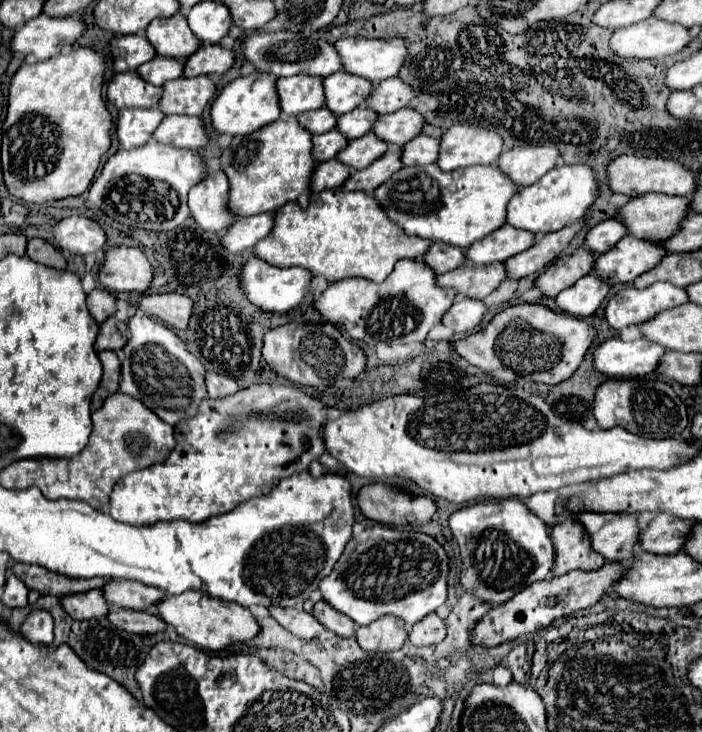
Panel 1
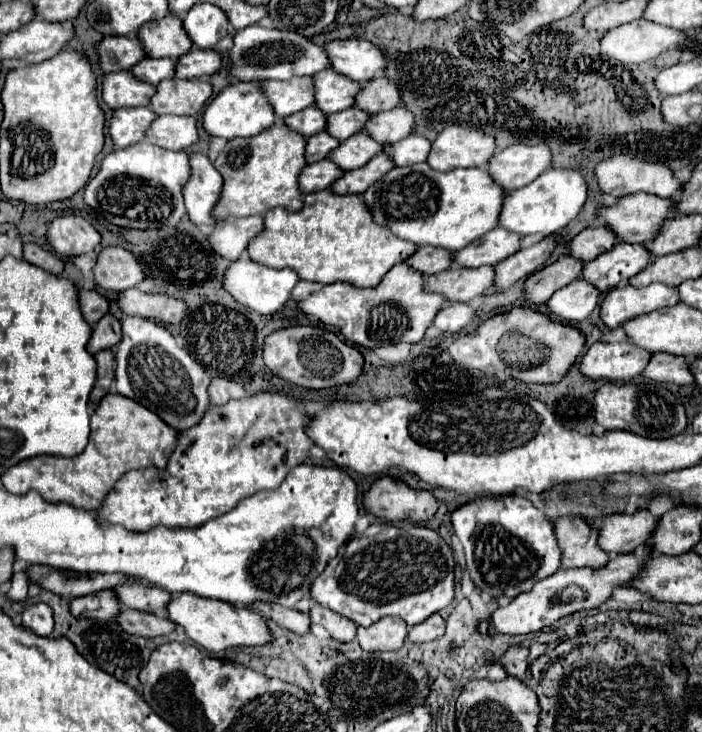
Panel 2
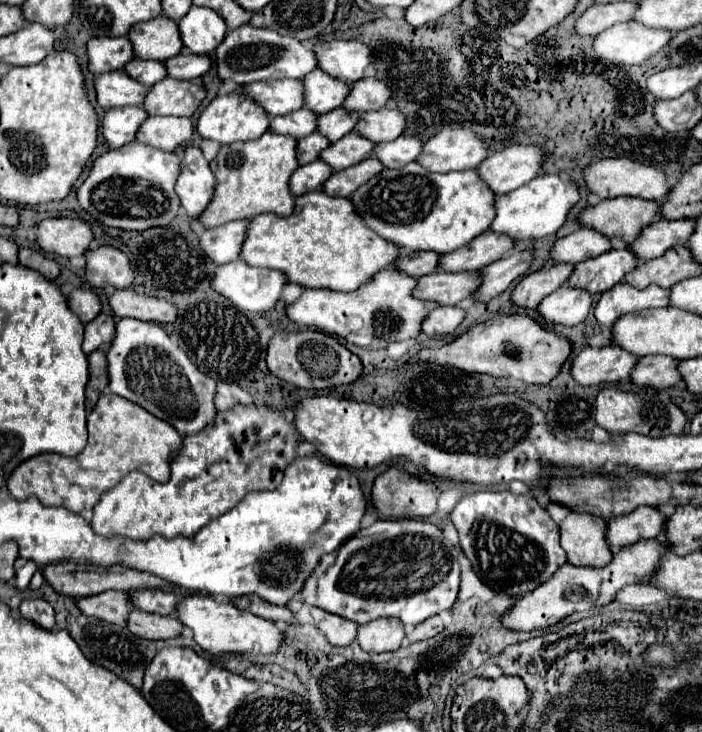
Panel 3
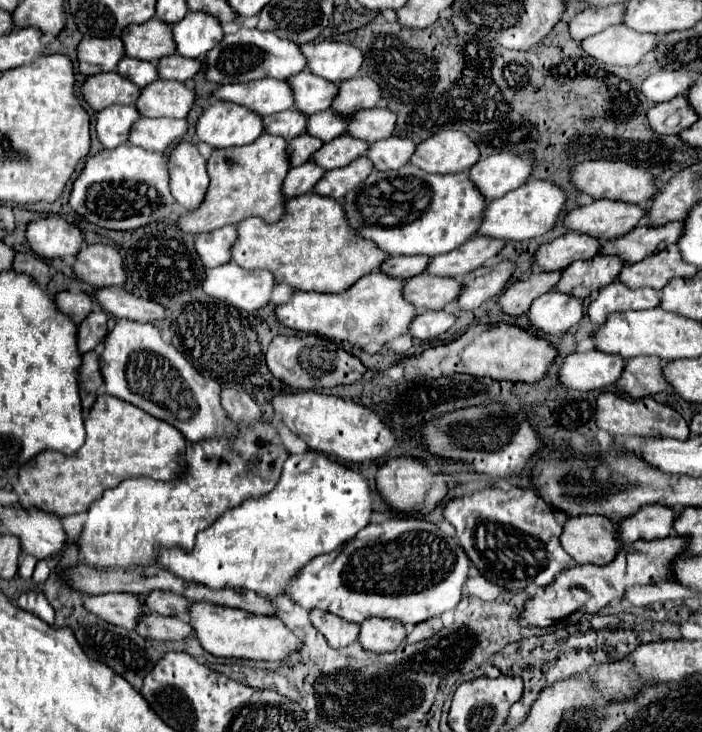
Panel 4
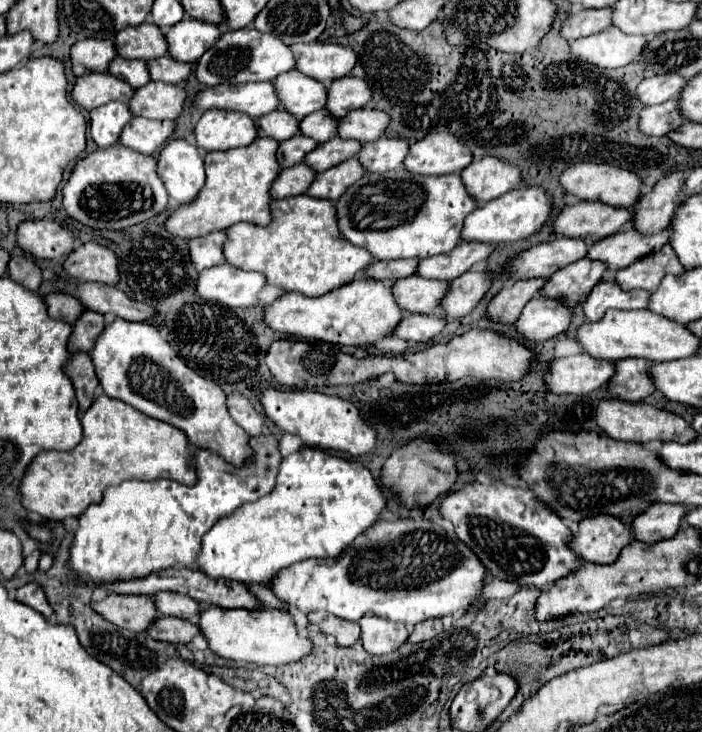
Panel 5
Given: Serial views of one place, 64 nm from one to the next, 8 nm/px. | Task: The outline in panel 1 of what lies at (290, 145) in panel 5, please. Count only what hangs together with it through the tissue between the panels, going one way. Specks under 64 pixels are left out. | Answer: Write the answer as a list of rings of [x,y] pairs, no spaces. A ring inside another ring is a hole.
[[[330,130],[330,132],[324,132],[324,134],[312,136],[312,144],[314,144],[312,146],[314,160],[326,162],[326,160],[332,160],[348,144],[348,140],[340,132]]]

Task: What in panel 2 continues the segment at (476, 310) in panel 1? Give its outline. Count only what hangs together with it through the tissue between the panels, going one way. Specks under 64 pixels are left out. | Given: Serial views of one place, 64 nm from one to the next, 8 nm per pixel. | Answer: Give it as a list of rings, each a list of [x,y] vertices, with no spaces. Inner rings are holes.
[[[452,302],[436,314],[432,326],[438,328],[440,332],[458,332],[464,326],[468,326],[472,320],[474,320],[474,308],[470,308],[468,304]]]

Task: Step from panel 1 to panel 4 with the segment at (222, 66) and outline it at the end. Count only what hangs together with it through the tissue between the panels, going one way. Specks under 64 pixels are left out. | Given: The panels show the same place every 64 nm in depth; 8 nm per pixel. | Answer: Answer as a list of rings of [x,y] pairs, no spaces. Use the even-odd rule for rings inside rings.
[[[178,54],[164,56],[156,64],[158,78],[162,78],[162,80],[176,80],[176,82],[192,80],[194,74],[200,72],[200,68],[202,68],[200,60],[186,60],[182,56],[178,56]]]

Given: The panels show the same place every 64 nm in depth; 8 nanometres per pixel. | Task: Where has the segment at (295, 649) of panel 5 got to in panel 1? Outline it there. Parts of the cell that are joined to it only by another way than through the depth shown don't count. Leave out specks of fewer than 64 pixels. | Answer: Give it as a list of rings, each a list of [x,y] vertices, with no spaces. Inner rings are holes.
[[[182,592],[178,596],[166,596],[160,604],[160,616],[166,624],[174,626],[180,636],[190,644],[206,650],[224,650],[234,642],[248,642],[260,634],[260,624],[254,620],[248,608],[240,604],[230,604],[226,600],[214,600],[202,592]]]

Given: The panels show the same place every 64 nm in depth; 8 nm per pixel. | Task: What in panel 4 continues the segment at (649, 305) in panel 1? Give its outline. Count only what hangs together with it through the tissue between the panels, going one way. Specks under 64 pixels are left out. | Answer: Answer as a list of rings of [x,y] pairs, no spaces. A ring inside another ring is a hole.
[[[620,280],[598,290],[598,296],[588,304],[588,316],[594,324],[604,324],[610,312],[646,310],[658,306],[658,292],[652,288],[630,290]]]

